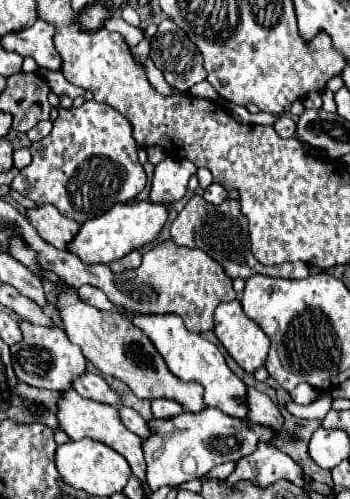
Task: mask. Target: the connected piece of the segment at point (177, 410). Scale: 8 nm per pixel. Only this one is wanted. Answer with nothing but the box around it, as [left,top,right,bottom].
[151,399,185,419]

